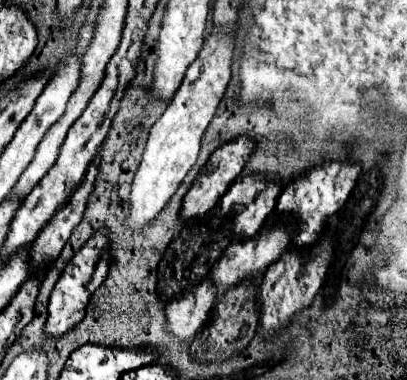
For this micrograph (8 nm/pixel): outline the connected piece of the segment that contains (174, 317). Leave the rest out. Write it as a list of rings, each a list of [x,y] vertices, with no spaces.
[[[207,276],[193,290],[187,290],[181,298],[171,300],[167,304],[169,332],[173,332],[183,342],[193,338],[205,324],[207,314],[215,304],[215,294],[217,288],[213,288],[213,280]]]

